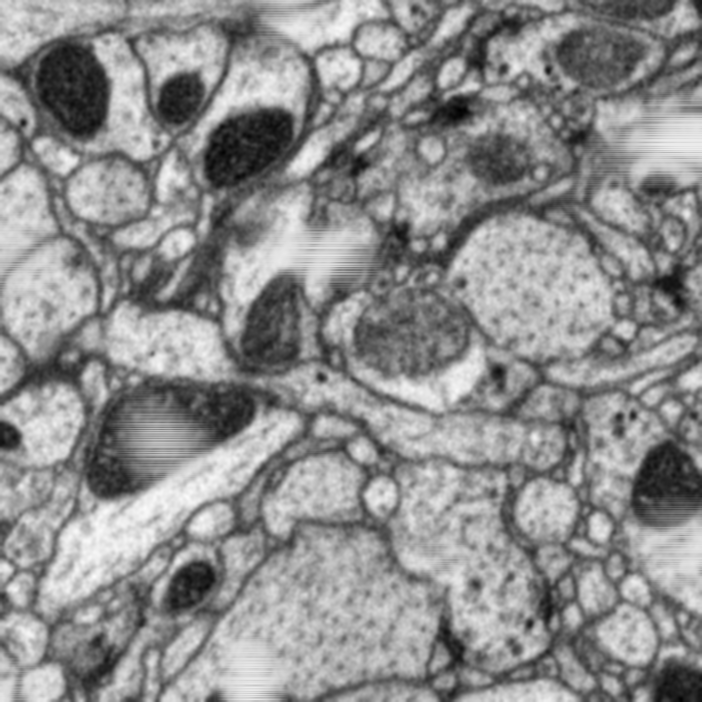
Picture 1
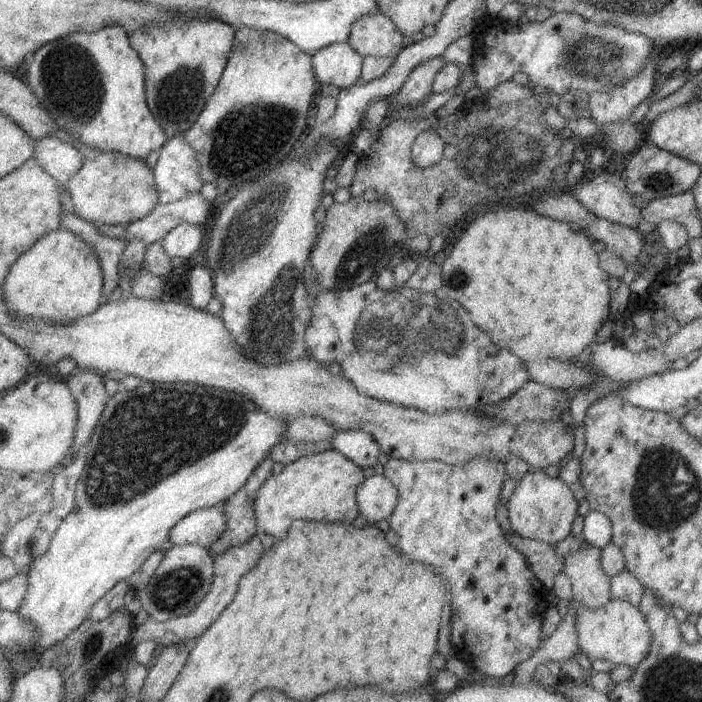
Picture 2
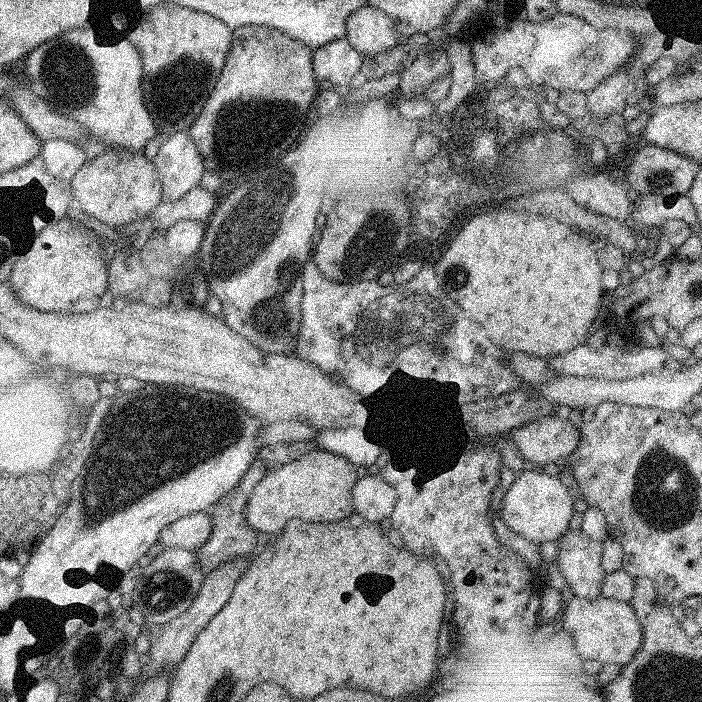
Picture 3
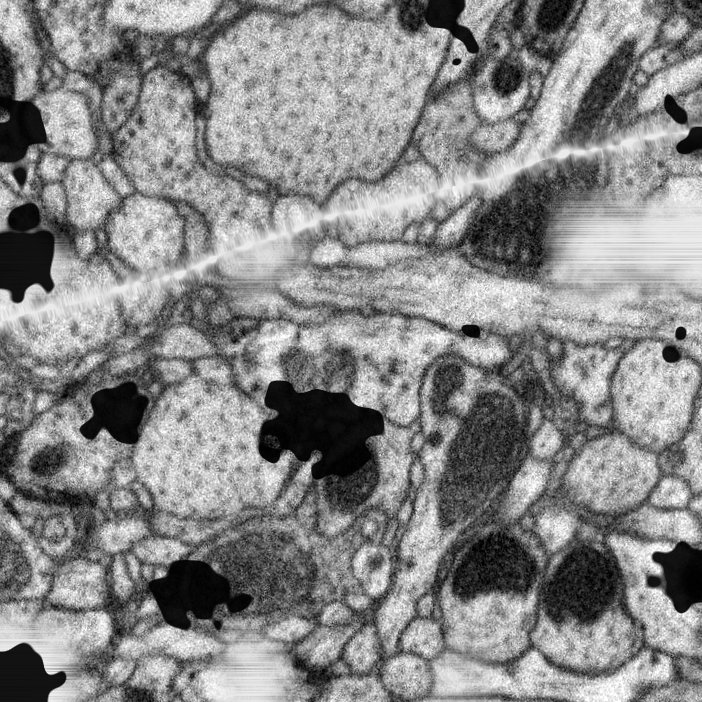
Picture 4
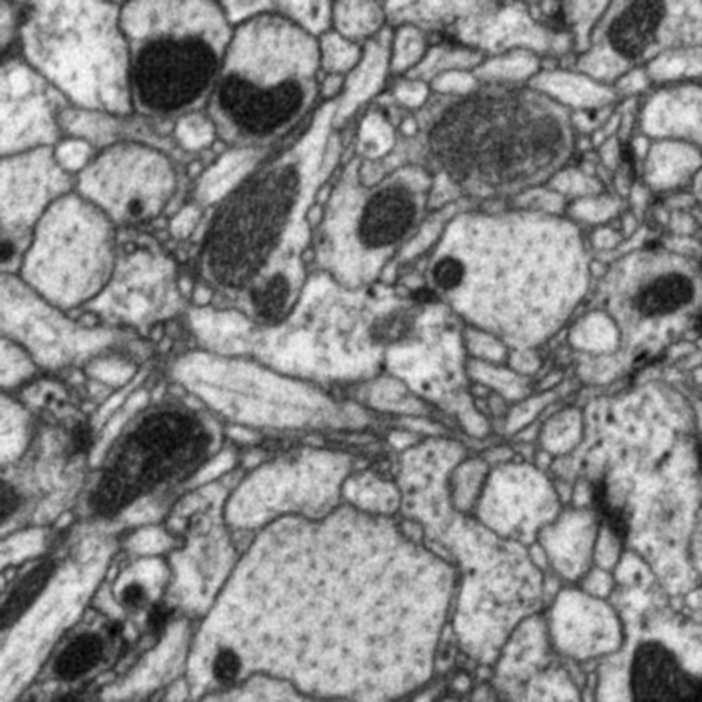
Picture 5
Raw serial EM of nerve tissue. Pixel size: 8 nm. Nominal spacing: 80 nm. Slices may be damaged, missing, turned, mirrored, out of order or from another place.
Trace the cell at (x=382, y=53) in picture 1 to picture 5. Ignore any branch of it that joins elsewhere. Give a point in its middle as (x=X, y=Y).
(x=355, y=16)

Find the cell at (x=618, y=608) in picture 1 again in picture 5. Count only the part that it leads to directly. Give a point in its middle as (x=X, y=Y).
(x=581, y=627)

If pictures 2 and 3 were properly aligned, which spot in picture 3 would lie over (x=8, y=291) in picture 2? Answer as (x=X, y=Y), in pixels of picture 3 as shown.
(x=8, y=291)

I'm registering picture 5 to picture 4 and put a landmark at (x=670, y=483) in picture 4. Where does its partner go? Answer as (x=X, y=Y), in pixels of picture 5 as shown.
(x=68, y=166)

